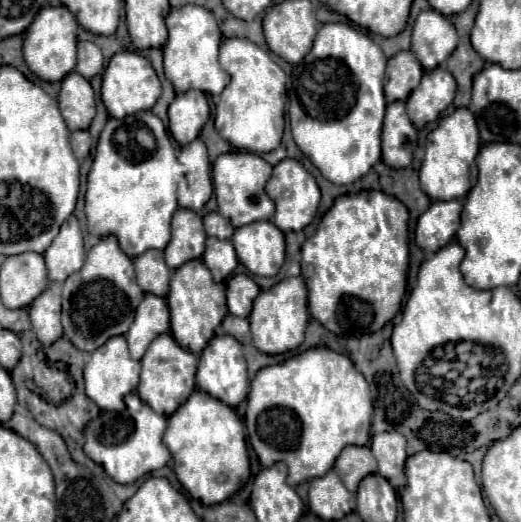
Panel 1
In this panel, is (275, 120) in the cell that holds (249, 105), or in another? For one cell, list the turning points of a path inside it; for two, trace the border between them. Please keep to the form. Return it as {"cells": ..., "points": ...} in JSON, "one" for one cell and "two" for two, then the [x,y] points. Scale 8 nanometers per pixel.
{"cells":"one","points":[[264,112]]}

